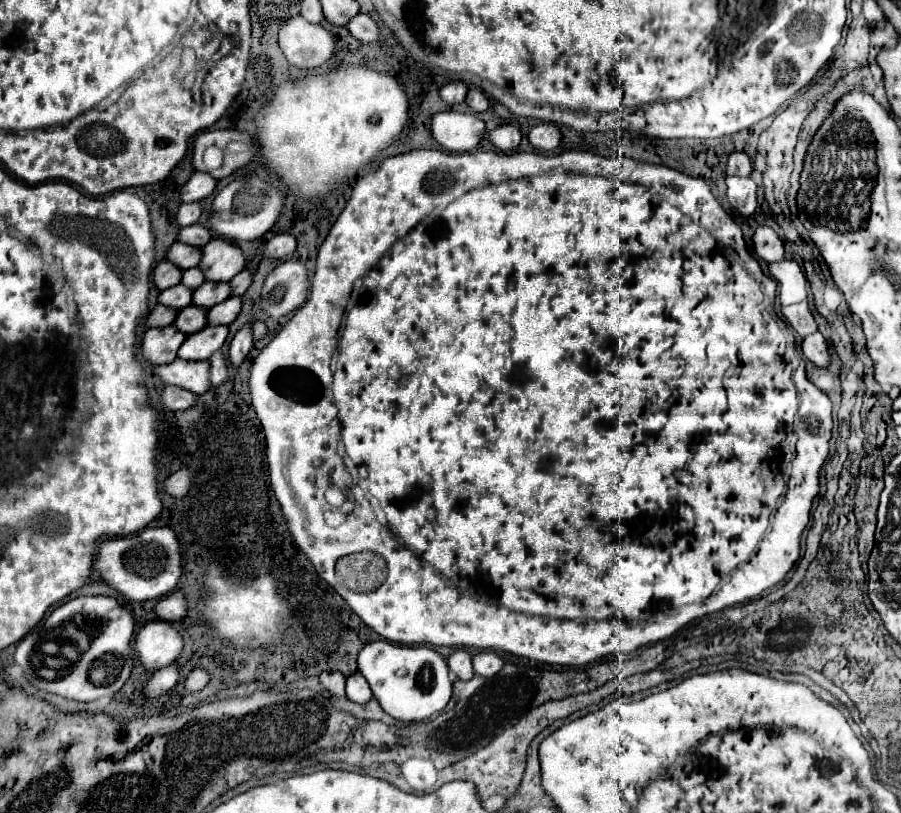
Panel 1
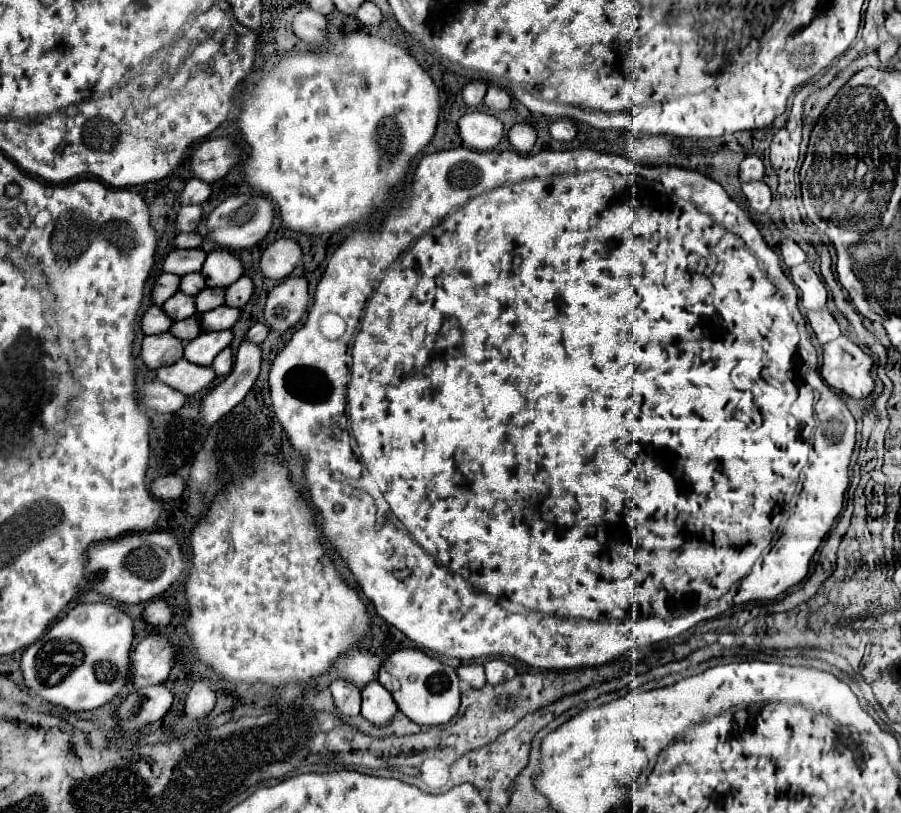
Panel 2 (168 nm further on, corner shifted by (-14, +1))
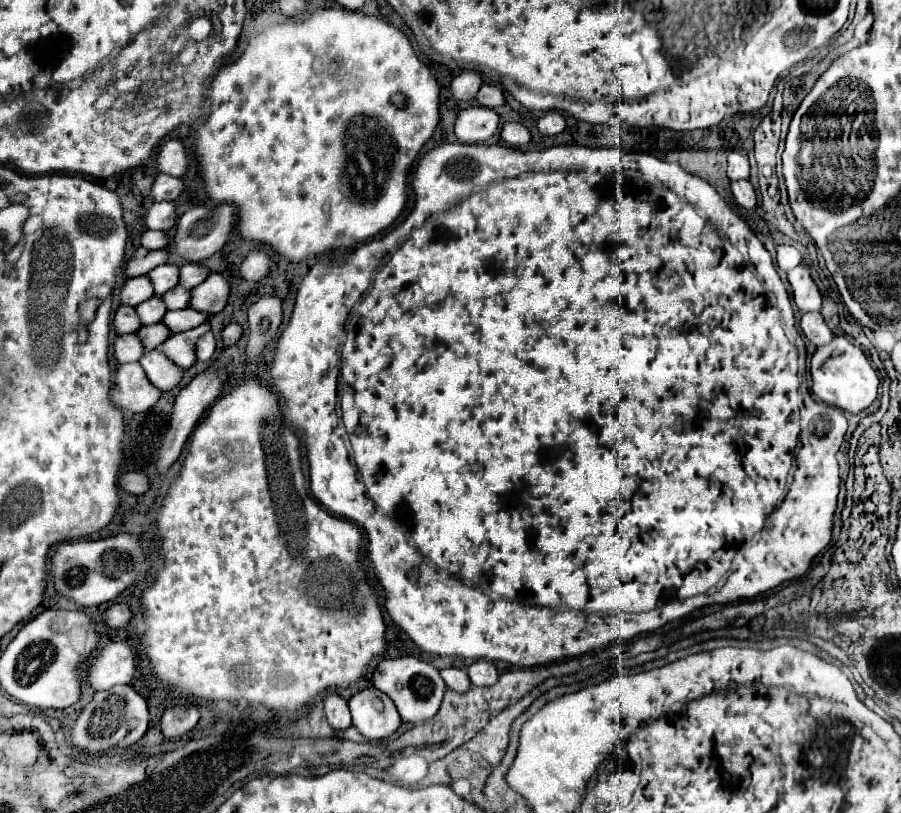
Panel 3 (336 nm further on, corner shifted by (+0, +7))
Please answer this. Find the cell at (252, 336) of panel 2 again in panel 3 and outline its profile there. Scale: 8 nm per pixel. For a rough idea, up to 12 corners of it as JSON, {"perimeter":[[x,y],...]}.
{"perimeter":[[229,323],[221,333],[225,347],[241,339],[241,325]]}

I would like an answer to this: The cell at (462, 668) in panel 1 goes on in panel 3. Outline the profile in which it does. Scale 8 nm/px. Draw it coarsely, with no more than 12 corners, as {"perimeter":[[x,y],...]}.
{"perimeter":[[443,669],[445,685],[455,693],[467,693],[471,681],[463,669]]}

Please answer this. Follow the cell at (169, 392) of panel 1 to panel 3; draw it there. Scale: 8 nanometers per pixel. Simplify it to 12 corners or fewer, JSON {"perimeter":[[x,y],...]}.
{"perimeter":[[139,363],[117,369],[111,401],[143,413],[161,391]]}

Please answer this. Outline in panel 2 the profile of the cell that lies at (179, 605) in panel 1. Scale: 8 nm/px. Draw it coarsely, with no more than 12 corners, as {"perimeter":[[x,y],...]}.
{"perimeter":[[165,599],[145,607],[143,617],[151,625],[171,625],[175,613]]}

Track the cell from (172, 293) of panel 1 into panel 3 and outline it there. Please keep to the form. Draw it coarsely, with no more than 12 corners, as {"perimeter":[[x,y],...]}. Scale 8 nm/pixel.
{"perimeter":[[159,295],[141,303],[135,311],[143,325],[159,323],[167,309]]}

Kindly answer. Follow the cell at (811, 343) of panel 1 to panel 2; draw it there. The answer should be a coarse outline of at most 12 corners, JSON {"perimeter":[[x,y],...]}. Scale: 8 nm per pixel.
{"perimeter":[[847,337],[823,345],[821,375],[863,399],[873,391],[873,361]]}

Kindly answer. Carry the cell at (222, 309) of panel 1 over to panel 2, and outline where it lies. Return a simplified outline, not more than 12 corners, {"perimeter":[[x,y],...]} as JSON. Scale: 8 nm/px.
{"perimeter":[[221,305],[201,313],[203,331],[231,329],[241,309]]}

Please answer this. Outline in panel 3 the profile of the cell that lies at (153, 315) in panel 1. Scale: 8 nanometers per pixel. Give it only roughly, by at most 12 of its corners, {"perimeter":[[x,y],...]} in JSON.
{"perimeter":[[121,305],[115,311],[117,335],[141,327],[135,309]]}

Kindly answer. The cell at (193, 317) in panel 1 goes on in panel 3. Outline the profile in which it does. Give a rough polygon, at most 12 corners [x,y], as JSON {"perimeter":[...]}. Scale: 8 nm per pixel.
{"perimeter":[[163,323],[145,325],[137,331],[147,351],[169,337]]}

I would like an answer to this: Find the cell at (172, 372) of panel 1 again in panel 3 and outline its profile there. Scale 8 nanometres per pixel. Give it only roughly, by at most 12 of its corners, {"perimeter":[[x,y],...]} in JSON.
{"perimeter":[[159,349],[139,359],[159,391],[173,389],[183,371]]}

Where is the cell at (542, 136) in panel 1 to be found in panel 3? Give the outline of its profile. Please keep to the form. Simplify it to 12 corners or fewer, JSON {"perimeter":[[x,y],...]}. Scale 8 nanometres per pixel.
{"perimeter":[[549,111],[537,127],[543,135],[557,135],[565,129],[559,111]]}

